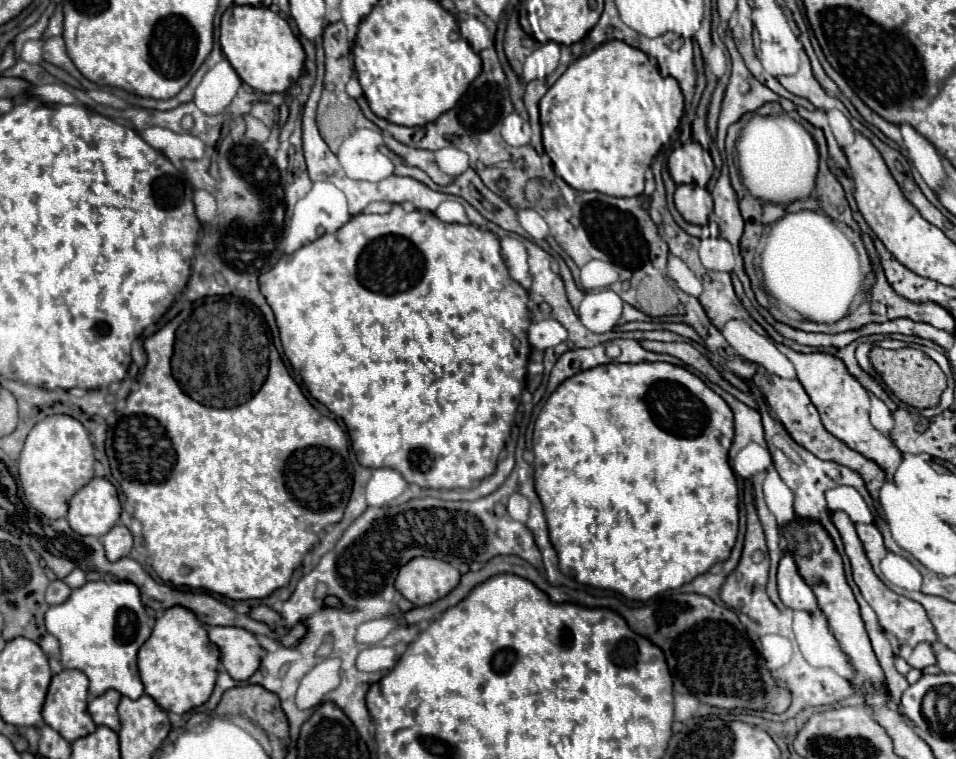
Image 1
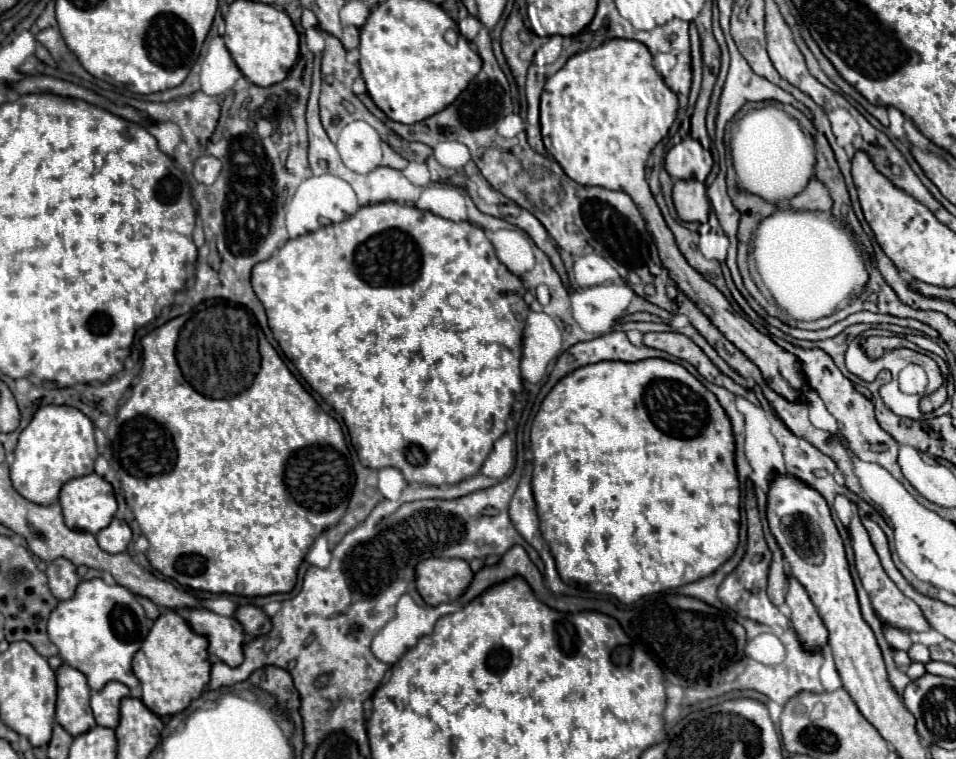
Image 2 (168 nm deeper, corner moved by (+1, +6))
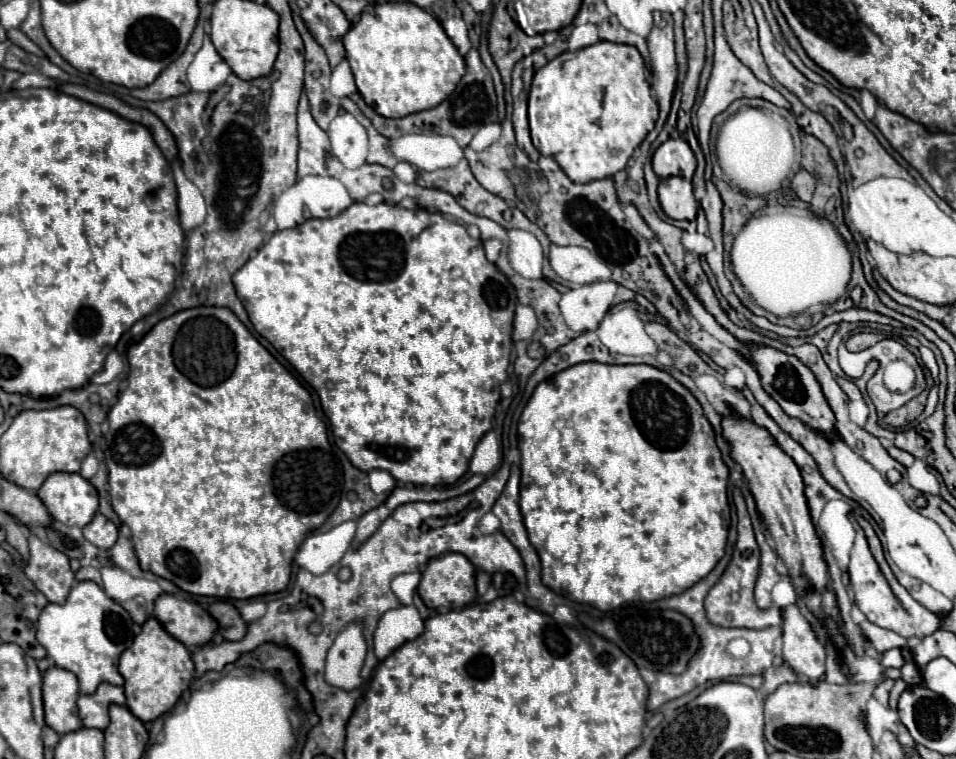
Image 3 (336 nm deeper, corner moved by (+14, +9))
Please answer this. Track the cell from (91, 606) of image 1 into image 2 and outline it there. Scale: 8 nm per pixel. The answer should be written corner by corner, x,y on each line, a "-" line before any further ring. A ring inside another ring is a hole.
100,578
82,580
76,588
74,598
58,602
58,606
50,612
50,618
48,618
48,636
56,644
60,658
66,664
70,664
72,668
84,672
88,678
88,686
92,690
102,690
112,680
126,684
130,690
136,690
140,686
138,678
132,672
132,656
146,640
148,630
150,630
150,620
144,614
144,608
140,606
138,598
124,586
120,586
120,584
110,586
110,584
102,582

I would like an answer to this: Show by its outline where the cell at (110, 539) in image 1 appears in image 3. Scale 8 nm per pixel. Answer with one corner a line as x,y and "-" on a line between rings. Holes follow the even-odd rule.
97,513
93,521
83,527
83,537
97,545
99,549
109,549
117,541
117,527
107,517

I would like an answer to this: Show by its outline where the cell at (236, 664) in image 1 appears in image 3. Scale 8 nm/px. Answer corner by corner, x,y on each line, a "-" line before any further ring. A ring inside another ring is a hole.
167,593
155,599
153,617
171,637
181,641
189,649
209,643
213,633
217,631
217,621
197,603

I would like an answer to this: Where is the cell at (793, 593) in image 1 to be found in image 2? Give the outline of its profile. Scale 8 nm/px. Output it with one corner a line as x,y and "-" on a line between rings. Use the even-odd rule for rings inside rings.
788,578
788,592
786,592
786,604
792,610
792,626
804,644
804,648
814,650
828,640
828,630
816,610
816,606
810,602
810,596
806,590
802,590
802,584
796,578

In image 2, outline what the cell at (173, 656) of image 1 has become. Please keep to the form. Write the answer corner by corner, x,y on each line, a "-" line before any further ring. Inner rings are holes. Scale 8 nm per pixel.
168,610
156,618
146,642
134,654
132,668
142,686
142,702
158,716
178,714
188,708
210,682
208,642
204,636
194,634
190,624
176,610

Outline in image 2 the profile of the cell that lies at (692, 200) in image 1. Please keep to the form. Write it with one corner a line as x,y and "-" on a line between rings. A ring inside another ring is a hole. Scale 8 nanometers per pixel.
674,182
674,206
684,222
708,222
710,200
706,194
706,184
694,182

